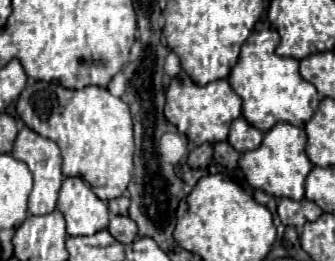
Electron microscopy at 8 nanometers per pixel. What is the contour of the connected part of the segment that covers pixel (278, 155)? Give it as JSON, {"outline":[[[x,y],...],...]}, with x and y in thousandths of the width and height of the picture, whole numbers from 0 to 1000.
{"outline":[[[824,475],[812,498],[788,513],[788,536],[776,567],[728,582],[716,598],[710,636],[722,644],[734,690],[746,713],[776,720],[812,751],[854,751],[872,766],[901,766],[907,759],[907,690],[919,659],[931,651],[931,621],[913,598],[913,506],[907,490],[872,483],[872,475]]]}

